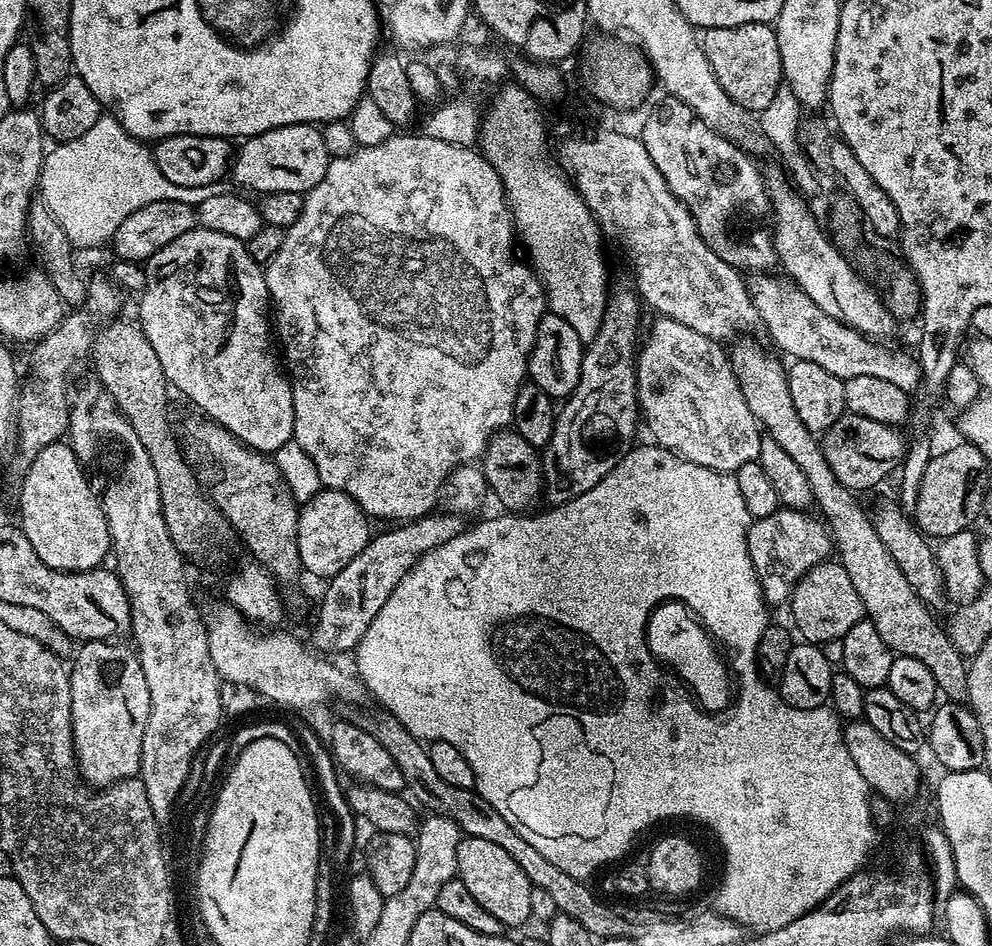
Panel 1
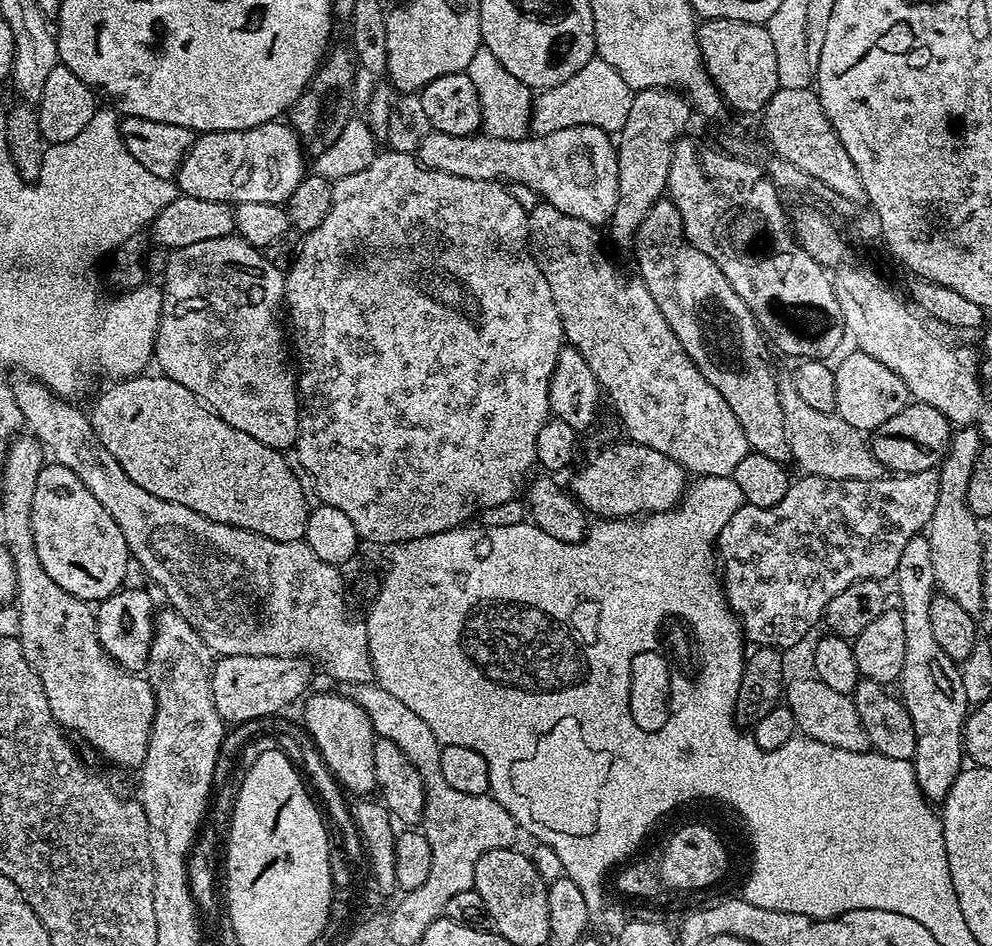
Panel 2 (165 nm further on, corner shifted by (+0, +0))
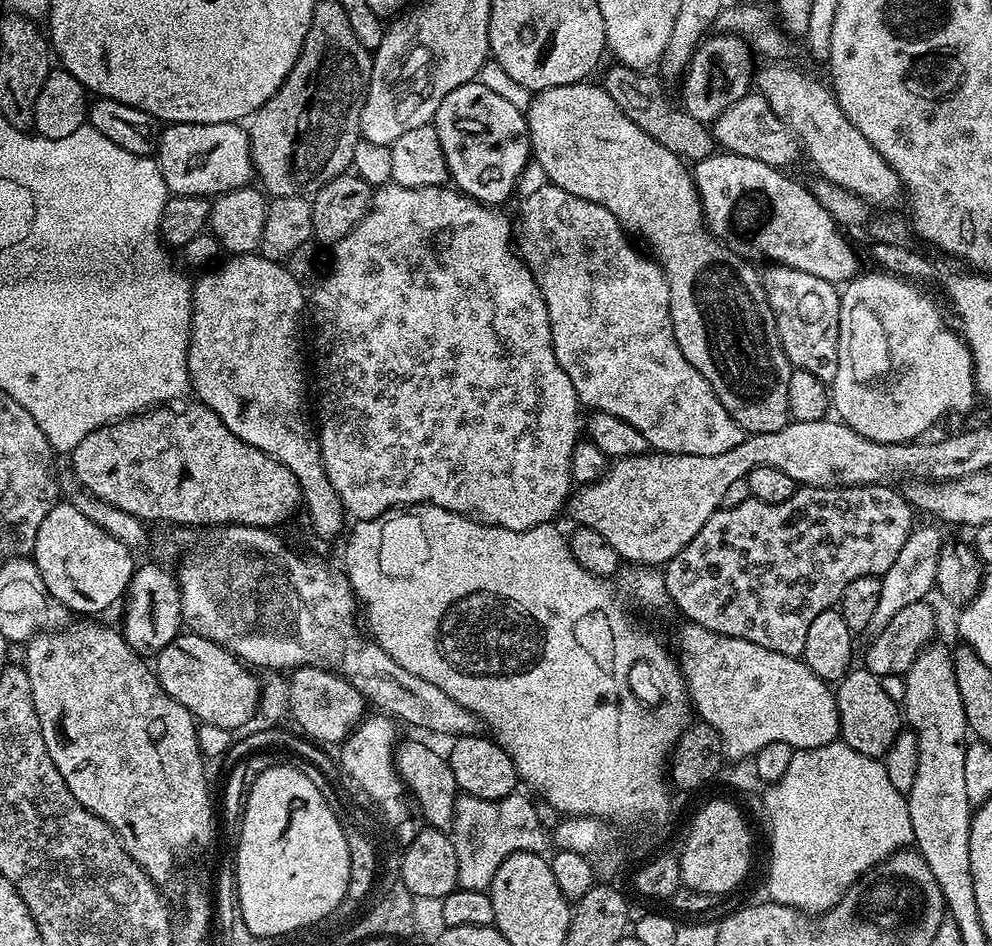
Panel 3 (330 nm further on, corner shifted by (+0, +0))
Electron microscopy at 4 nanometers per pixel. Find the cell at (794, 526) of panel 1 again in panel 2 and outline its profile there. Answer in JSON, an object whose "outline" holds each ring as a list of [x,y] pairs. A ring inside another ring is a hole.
{"outline":[[[936,470],[885,474],[880,480],[807,474],[800,477],[801,480],[793,479],[789,483],[782,502],[765,508],[743,504],[734,510],[730,522],[722,526],[716,539],[719,559],[720,556],[724,559],[724,597],[739,618],[745,637],[762,648],[789,650],[794,647],[815,624],[823,621],[830,598],[842,594],[846,586],[859,580],[884,582],[887,576],[888,579],[895,577],[898,558],[906,542],[927,529],[934,506],[938,506],[940,474]]]}

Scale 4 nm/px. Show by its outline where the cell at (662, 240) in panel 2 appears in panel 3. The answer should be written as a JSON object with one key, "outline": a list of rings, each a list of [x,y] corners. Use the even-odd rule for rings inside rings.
{"outline":[[[592,83],[544,88],[533,95],[526,119],[534,160],[548,175],[549,184],[566,190],[566,194],[600,204],[618,218],[625,230],[632,234],[637,232],[648,243],[647,251],[664,272],[670,290],[670,318],[678,350],[682,350],[686,362],[710,382],[714,394],[722,406],[726,406],[736,425],[748,434],[782,430],[790,421],[788,387],[794,369],[782,350],[761,273],[755,272],[745,257],[723,244],[708,229],[689,165],[678,154],[666,150],[662,142],[650,138],[642,126],[630,122],[605,88]]]}

